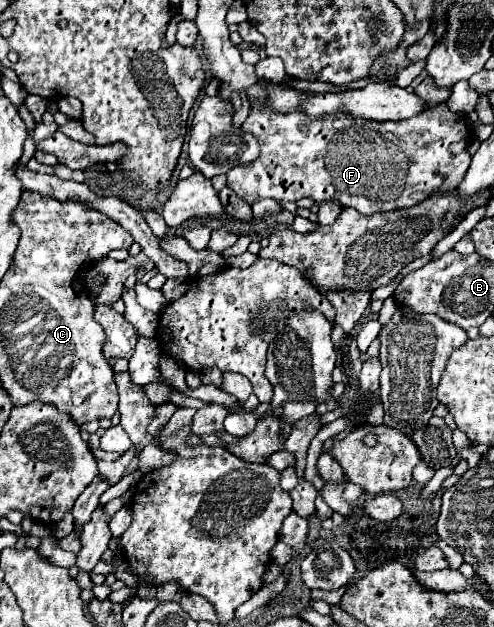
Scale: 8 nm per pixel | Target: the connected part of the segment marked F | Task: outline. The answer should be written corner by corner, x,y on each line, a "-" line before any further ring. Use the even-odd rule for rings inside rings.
251,87
247,91
247,97
251,101
251,111
249,111
249,117
245,119
243,123
243,131
249,131
253,135
257,135
257,141
259,141
259,147
261,147
261,155
255,163
249,163
249,165
237,165
233,167
229,173
227,173
227,185
241,197
245,199
249,205
259,201
259,199
265,199
265,197
271,197
271,199
287,199
287,201
299,201
303,197
309,197
317,203
329,203
335,199
335,203
339,203
341,207
353,207
357,211
361,211
363,215
375,215
375,213
383,213
383,211
391,211
391,209
405,209
405,207
413,207
421,201
425,201
431,193
435,191
447,191
447,189
455,189
457,183
461,183
461,179
465,177
465,171
469,169
469,163
471,163
471,155
467,153
467,145
469,145
469,139
471,139
471,129
467,125
467,119
463,115
457,115
457,113
451,113
447,109
445,103
437,105
435,107
435,115
419,115
419,117
411,117
411,119
405,119
405,121
369,121
369,119
357,119
357,117
351,117
351,115
325,115
323,119
309,119
309,115
303,115
303,111
287,111
287,113
279,113
279,111
273,111
271,107
267,107
265,103
265,87

